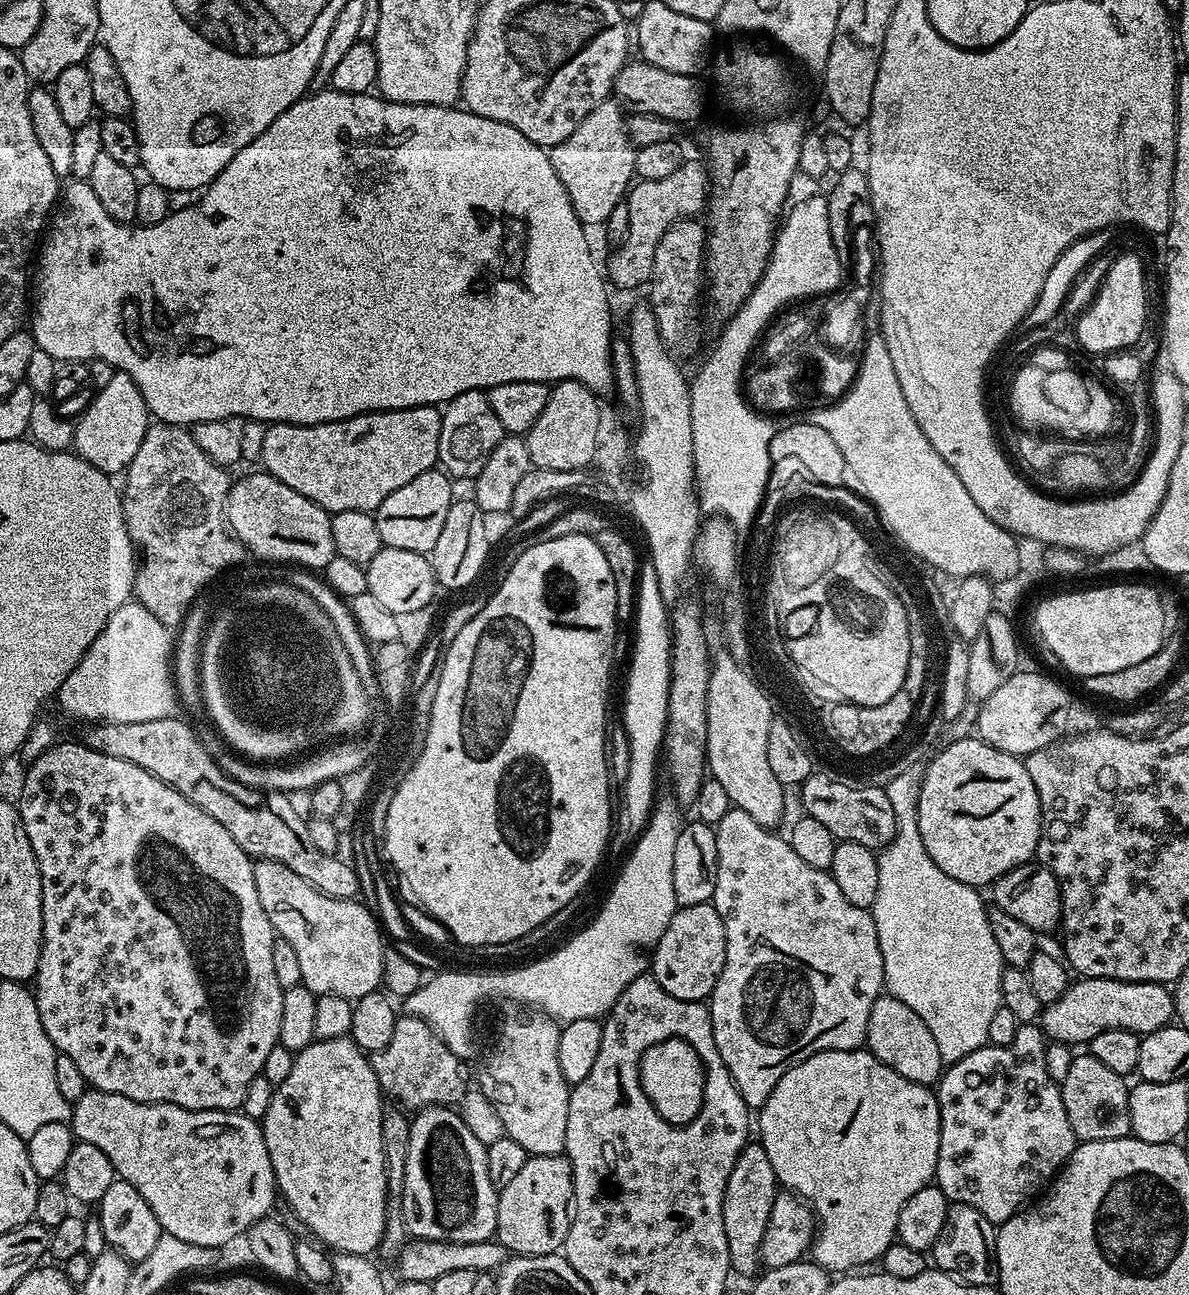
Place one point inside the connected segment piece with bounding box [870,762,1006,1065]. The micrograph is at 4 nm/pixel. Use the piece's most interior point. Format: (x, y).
(940, 957)

